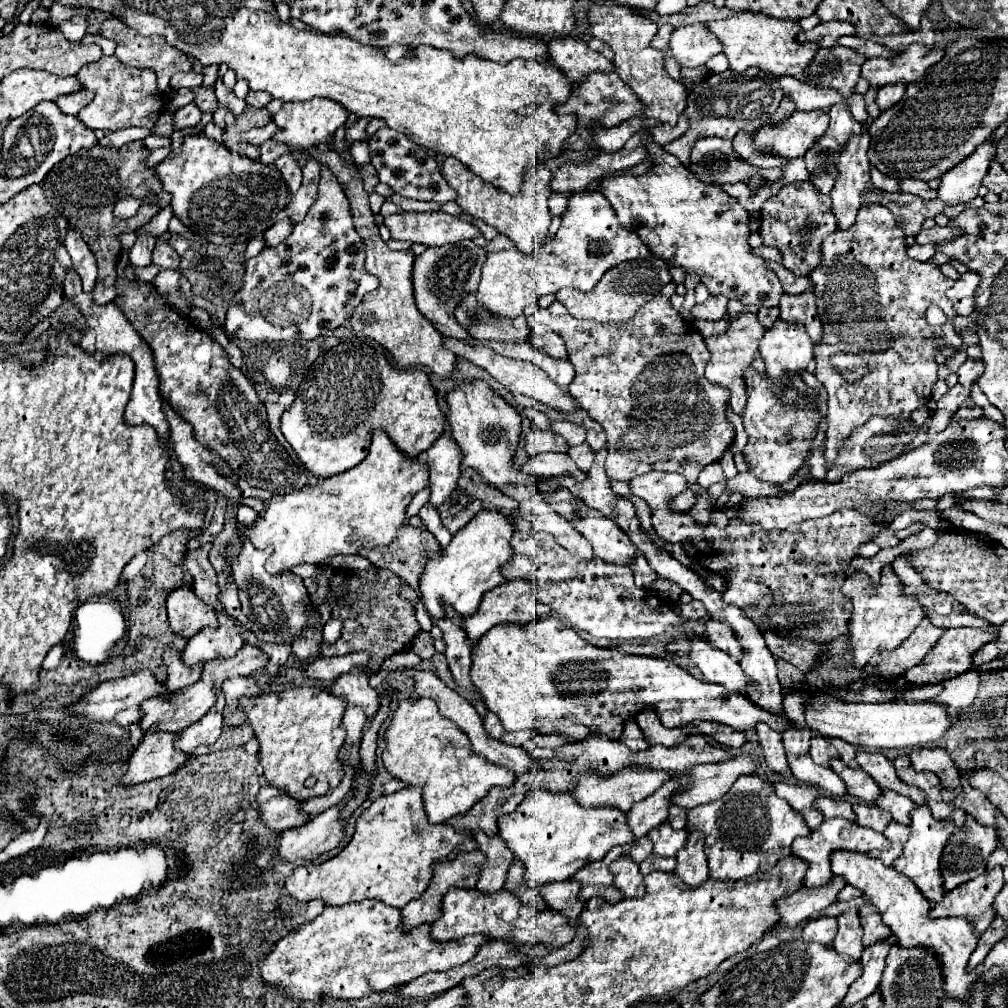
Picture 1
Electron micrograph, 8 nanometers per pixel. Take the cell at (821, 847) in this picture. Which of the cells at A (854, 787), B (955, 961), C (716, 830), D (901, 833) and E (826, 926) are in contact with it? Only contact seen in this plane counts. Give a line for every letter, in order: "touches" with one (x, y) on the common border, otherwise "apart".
A: apart
B: touches (841, 850)
C: touches (798, 837)
D: touches (887, 841)
E: apart

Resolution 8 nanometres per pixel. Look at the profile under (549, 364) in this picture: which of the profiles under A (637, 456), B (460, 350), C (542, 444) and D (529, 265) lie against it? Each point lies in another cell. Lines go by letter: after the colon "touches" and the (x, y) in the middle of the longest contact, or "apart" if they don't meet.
A: touches (574, 372)
B: touches (548, 375)
C: apart
D: apart

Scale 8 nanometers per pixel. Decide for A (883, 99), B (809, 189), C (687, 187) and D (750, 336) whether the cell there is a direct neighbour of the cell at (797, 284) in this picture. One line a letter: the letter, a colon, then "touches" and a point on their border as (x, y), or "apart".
A: apart
B: touches (792, 271)
C: touches (775, 275)
D: apart

